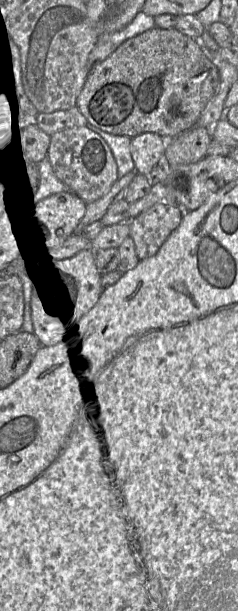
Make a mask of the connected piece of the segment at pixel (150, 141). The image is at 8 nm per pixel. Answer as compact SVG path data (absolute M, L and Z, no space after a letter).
M143 133L131 139L130 152L135 165L135 171L147 175L164 158L166 139L156 133Z

